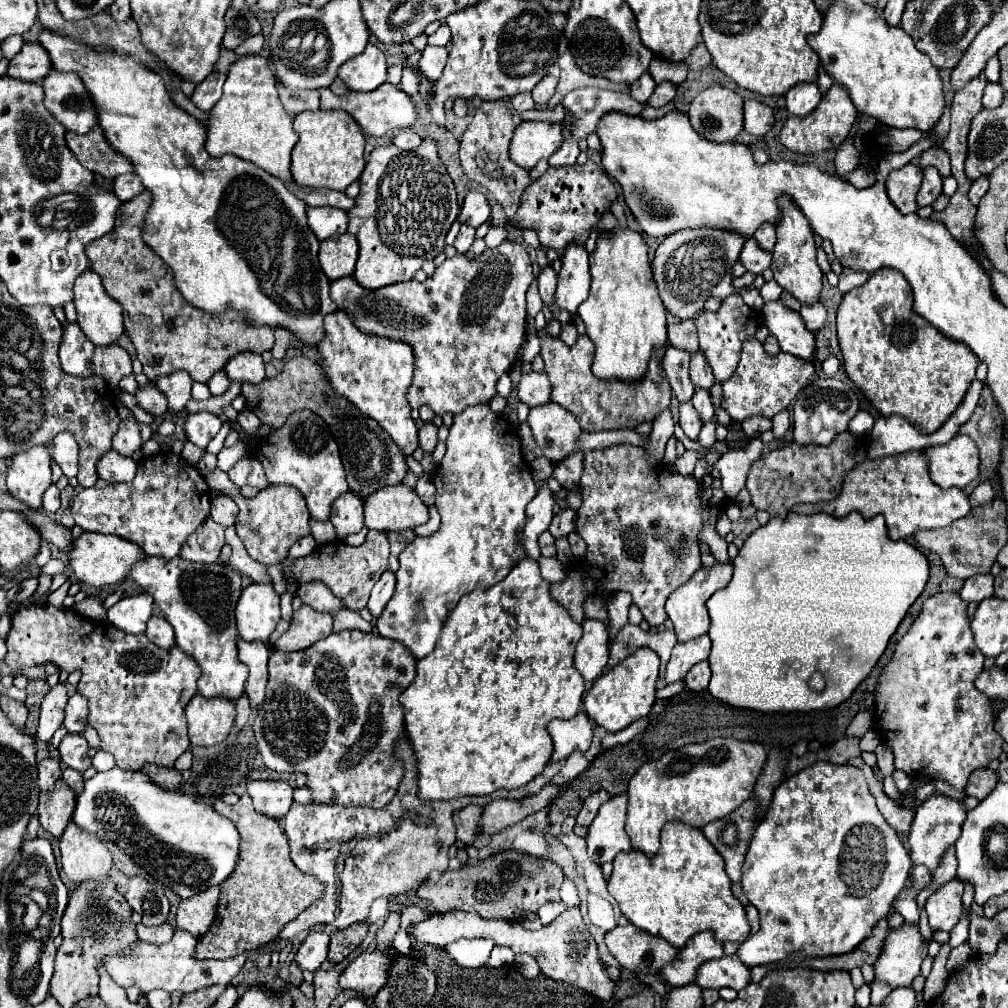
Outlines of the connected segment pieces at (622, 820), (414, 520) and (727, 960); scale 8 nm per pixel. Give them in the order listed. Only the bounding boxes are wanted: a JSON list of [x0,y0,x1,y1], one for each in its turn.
[[586,794,630,862],[364,486,428,530],[694,954,750,990]]

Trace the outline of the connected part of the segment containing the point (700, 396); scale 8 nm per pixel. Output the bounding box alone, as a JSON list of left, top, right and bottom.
[692,388,714,422]

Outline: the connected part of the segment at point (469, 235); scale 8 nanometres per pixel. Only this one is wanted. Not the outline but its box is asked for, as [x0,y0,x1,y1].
[454,226,474,254]

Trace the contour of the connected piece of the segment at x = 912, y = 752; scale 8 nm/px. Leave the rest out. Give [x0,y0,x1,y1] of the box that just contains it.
[874,592,1004,790]

